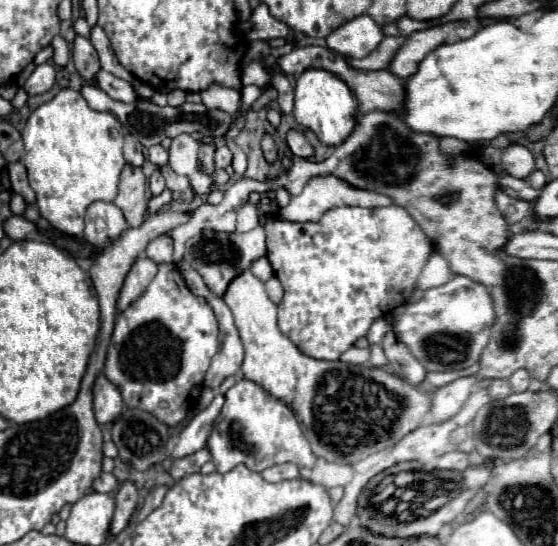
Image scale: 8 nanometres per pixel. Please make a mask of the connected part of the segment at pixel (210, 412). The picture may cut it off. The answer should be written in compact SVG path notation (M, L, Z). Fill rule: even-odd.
M215 394L213 402L205 410L197 412L193 416L193 420L179 434L179 442L177 442L175 450L171 452L171 458L183 458L187 454L193 454L193 452L201 450L207 444L209 432L213 430L213 422L219 416L223 404L225 404L225 396L223 394Z

